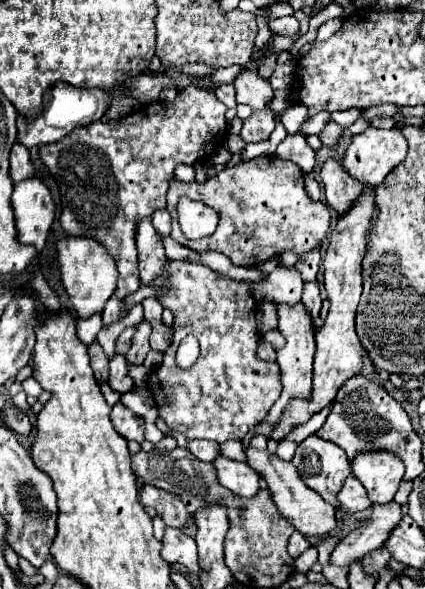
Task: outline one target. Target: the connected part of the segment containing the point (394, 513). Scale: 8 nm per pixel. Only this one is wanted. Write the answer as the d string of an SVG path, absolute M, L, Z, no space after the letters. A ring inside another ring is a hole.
M396 501L388 505L373 504L372 517L368 523L360 529L354 529L348 533L338 547L332 553L334 565L350 565L356 559L362 559L366 553L378 549L388 539L388 533L392 533L394 525L400 523L402 517L402 505Z

